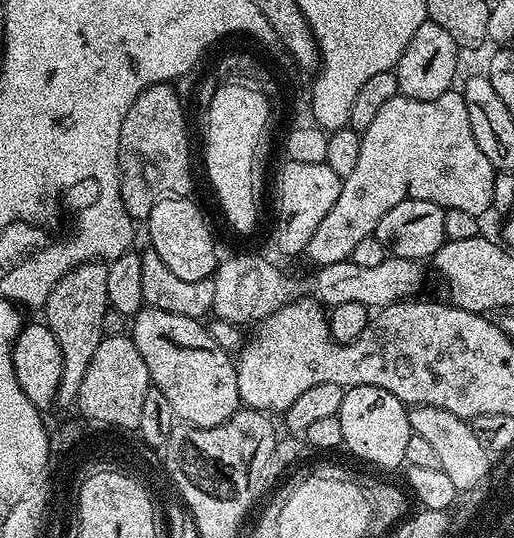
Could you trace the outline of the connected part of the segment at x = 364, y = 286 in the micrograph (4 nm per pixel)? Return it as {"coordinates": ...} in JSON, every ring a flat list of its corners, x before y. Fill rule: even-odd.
{"coordinates":[[239,253,223,260,216,266,212,276,214,283,212,314,216,320,229,322,240,327,264,321,269,314,281,307,308,296,324,307,337,303,361,303,378,311,396,301,414,298,423,289,424,266,413,259,387,256,378,267,357,267,351,260,320,265,307,283,297,281,270,265,255,253],[251,321,251,322,250,322]]}

